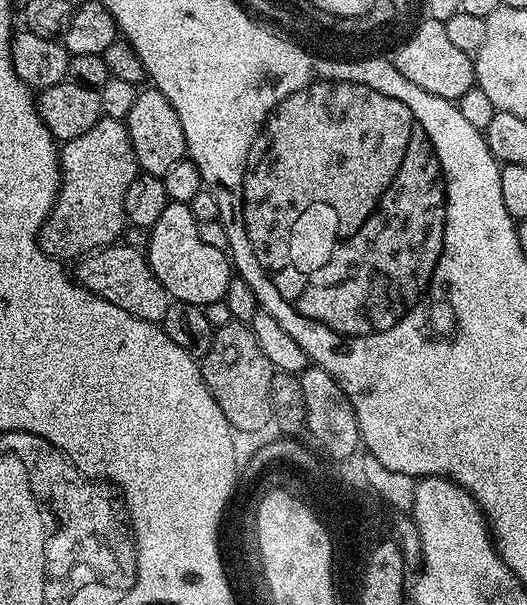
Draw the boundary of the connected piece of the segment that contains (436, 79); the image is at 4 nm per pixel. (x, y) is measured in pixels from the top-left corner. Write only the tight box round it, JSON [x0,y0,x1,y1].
[394,18,476,101]

